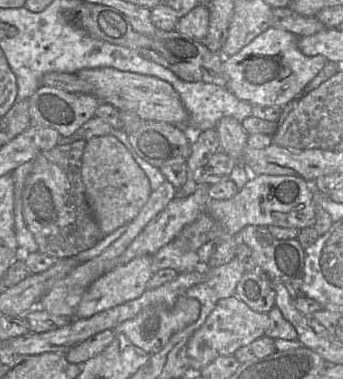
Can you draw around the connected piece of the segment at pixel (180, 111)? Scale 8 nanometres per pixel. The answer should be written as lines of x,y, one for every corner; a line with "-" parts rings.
111,67
86,68
76,73
94,86
94,95
100,102
113,105
120,111
136,114
144,121
153,120
179,127
187,127
189,114
179,94
171,84
154,76
124,72

